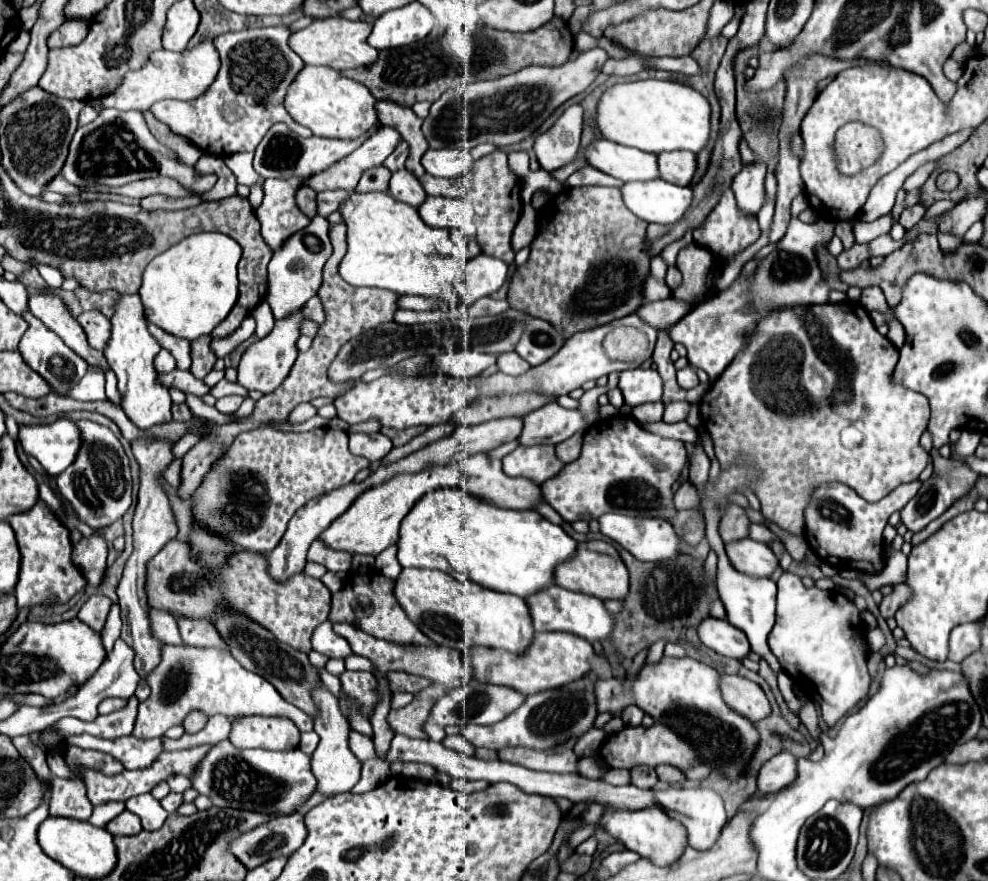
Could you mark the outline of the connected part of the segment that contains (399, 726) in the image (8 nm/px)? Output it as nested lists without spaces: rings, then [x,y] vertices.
[[[430,685],[422,691],[418,691],[410,705],[396,709],[396,711],[392,709],[388,715],[388,725],[390,725],[392,733],[416,737],[416,739],[426,737],[422,731],[422,723],[428,721],[430,709],[432,709],[436,697],[444,695],[444,689],[446,689],[444,685]]]

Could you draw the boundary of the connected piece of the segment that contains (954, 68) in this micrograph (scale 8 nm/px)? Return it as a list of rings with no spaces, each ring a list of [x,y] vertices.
[[[948,58],[943,65],[943,72],[948,79],[956,82],[963,74],[963,64]]]

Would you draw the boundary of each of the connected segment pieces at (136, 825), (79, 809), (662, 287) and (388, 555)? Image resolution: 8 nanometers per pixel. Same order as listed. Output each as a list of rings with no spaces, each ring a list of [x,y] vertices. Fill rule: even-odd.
[[[124,811],[118,817],[114,817],[108,827],[106,827],[112,835],[138,835],[142,831],[142,823],[140,817],[132,811]]]
[[[52,777],[48,805],[50,817],[70,817],[88,821],[92,815],[92,803],[86,797],[86,785],[80,777],[76,779]]]
[[[648,277],[648,289],[644,289],[644,293],[648,293],[648,301],[656,301],[656,299],[666,299],[672,295],[670,287],[666,283],[656,281],[654,277]]]
[[[390,547],[390,549],[386,549],[384,553],[380,553],[380,555],[376,557],[376,567],[378,567],[378,571],[382,571],[386,577],[396,579],[396,577],[402,573],[402,567],[398,565],[398,559],[396,559],[396,547]]]

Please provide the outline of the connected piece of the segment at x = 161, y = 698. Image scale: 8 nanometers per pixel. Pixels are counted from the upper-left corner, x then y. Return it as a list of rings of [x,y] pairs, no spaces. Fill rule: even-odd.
[[[150,609],[152,619],[152,633],[162,637],[164,643],[168,643],[162,651],[162,663],[152,671],[148,683],[152,687],[152,695],[140,703],[138,717],[134,723],[132,735],[138,739],[154,739],[162,737],[168,727],[178,725],[184,721],[184,717],[192,709],[204,711],[210,719],[208,725],[196,733],[188,735],[184,733],[180,739],[168,739],[162,737],[162,745],[166,751],[174,749],[188,749],[194,745],[206,745],[206,743],[218,743],[228,737],[230,733],[230,719],[238,715],[280,715],[292,719],[300,731],[312,731],[314,719],[308,717],[304,711],[300,711],[296,705],[290,705],[272,683],[268,683],[264,677],[246,671],[232,655],[220,651],[220,649],[192,649],[188,645],[182,645],[178,621],[174,615]],[[182,645],[182,647],[174,647]],[[222,713],[222,715],[214,715]],[[228,715],[228,717],[224,717]]]

